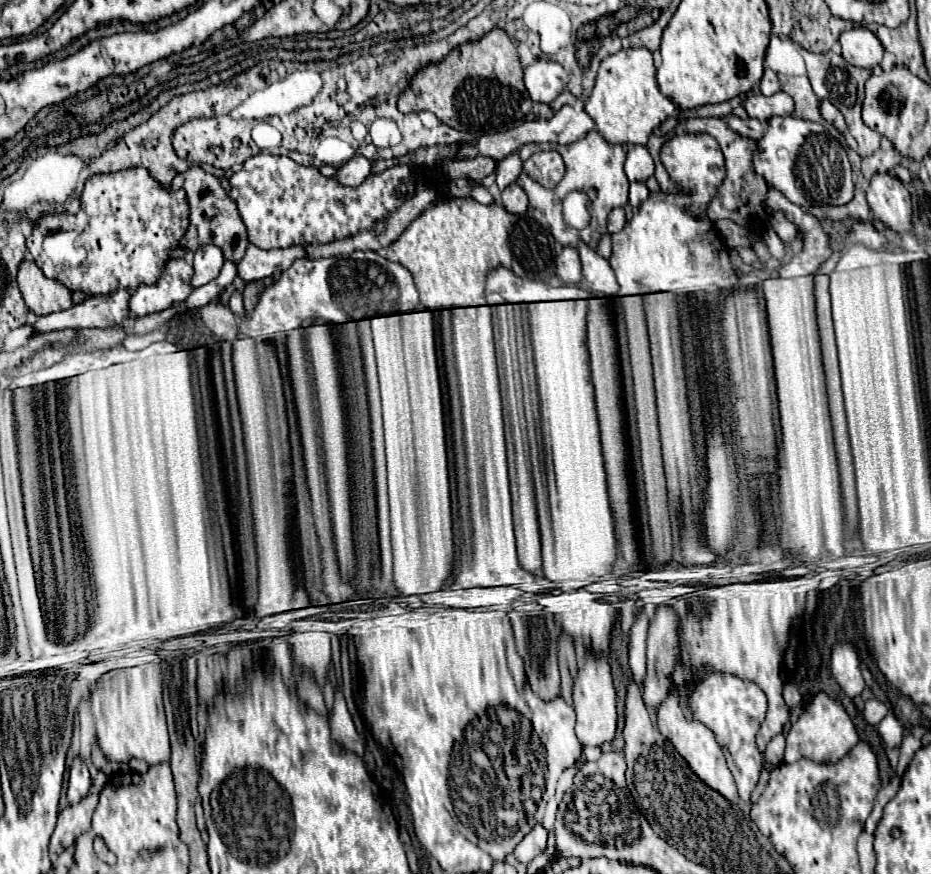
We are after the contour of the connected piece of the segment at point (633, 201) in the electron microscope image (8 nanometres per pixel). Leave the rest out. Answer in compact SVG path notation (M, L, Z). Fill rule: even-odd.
M631 182L631 186L629 186L629 204L631 206L643 204L647 200L647 196L649 196L649 190L643 182Z

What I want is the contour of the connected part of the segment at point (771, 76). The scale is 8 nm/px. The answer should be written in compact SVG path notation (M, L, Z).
M765 70L759 86L761 86L761 92L765 96L771 96L771 94L775 94L775 92L781 90L781 82L779 82L779 78L777 78L777 74L773 70Z

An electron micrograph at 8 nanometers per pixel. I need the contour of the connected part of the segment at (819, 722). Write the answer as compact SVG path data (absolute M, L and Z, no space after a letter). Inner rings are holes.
M819 692L811 704L801 712L799 720L791 726L787 734L785 762L795 762L799 758L809 758L813 762L839 762L855 744L859 742L857 730L845 712L845 708L829 698L825 692Z

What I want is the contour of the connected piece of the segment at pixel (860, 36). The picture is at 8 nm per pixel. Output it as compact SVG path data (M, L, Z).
M855 26L841 32L839 42L843 46L843 58L853 66L873 70L883 60L883 46L879 38L865 26Z

